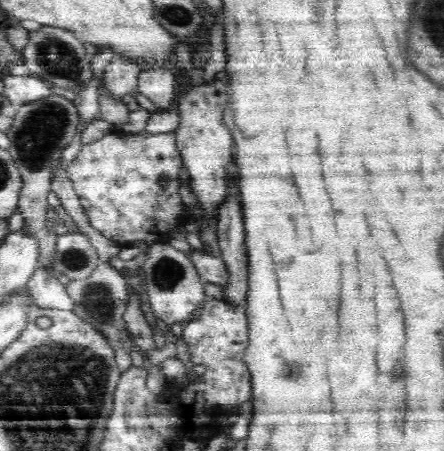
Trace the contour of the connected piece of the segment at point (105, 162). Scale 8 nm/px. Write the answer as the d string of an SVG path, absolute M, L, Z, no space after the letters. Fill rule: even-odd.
M119 128L103 134L99 140L89 144L81 143L77 156L67 166L69 178L77 196L80 198L86 221L90 227L102 234L109 242L117 246L150 246L161 235L173 234L173 230L181 228L188 220L188 207L181 198L181 172L183 172L182 158L178 155L173 130L169 132L123 132ZM159 178L168 178L165 186L159 187Z

